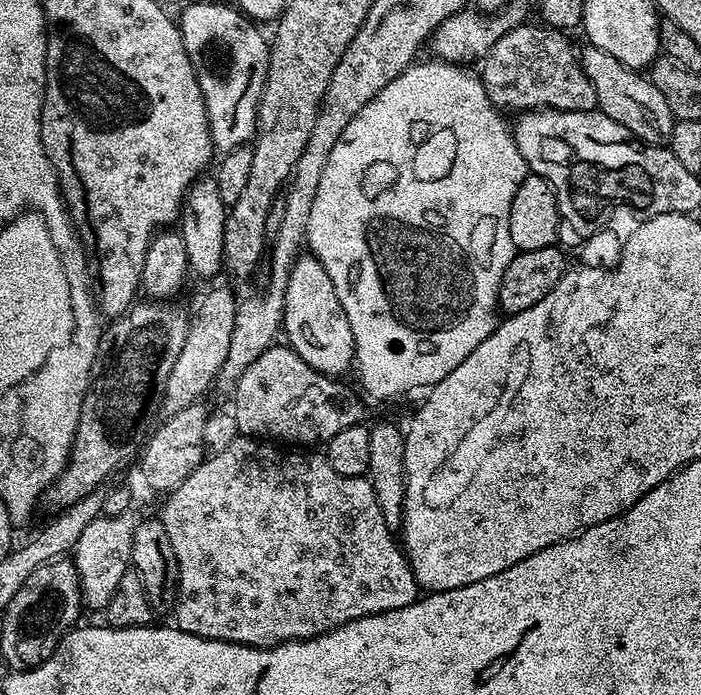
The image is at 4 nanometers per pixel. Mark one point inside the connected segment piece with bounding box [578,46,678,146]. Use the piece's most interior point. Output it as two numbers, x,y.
623,93

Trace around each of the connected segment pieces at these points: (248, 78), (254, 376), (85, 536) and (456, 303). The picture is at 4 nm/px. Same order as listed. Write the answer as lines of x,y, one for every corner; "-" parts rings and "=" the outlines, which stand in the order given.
192,4
178,16
182,42
206,102
212,147
224,154
245,147
255,137
262,91
258,78
268,67
266,36
264,40
262,33
252,32
253,25
245,20
243,12
224,4
=
273,344
264,351
262,355
259,355
258,358
256,358
236,380
232,390
234,391
234,422
237,428
241,431
239,433
248,438
265,438
268,440
277,440
284,444
296,442
298,444
295,445
298,446
316,446
316,443
318,442
320,442
320,444
326,444
330,438
338,434
338,430
359,423
362,418
360,417
362,414
362,408
357,396
352,389
346,388
342,383
344,382
337,377
328,377
324,372
314,370
314,368
310,366
309,363
304,362
301,356
293,351
289,345
282,344
282,346
279,346
279,344
=
101,514
90,522
78,538
74,549
74,563
80,575
80,599
96,610
103,610
114,598
114,590
118,590
118,582
122,582
122,574
129,571
132,558
132,539
136,524
131,515
105,516
=
435,58
429,60
429,64
413,63
353,116
341,140
330,150
318,182
318,194
314,194
306,233
306,244
312,247
309,248
311,255
322,262
330,274
342,306
352,308
352,317
348,320
352,329
359,326
360,316
364,316
364,364
358,369
358,375
372,384
372,392
380,400
400,396
411,388
431,389
432,385
442,382
454,366
462,366
462,362
466,362
466,358
470,358
470,354
474,354
474,350
478,350
482,341
495,330
500,283
506,266
510,266
518,251
510,238
510,206
514,194
518,194
518,186
522,186
530,174
528,163
522,158
513,137
509,131
507,134
497,114
492,112
494,106
487,97
481,77
458,64
446,64

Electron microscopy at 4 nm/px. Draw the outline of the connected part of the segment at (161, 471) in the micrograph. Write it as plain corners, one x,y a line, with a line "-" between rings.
197,402
186,406
147,437
148,445
140,456
140,476
159,494
171,492
205,459
204,423
208,420
208,412
202,405

